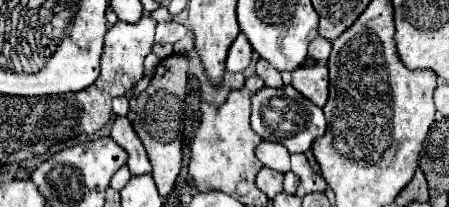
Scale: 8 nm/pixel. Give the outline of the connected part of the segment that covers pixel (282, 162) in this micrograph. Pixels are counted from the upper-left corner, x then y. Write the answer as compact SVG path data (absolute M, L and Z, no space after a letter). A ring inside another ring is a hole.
M260 142L256 146L256 158L266 166L266 168L272 168L272 170L278 170L278 172L288 172L290 170L290 154L288 150L284 150L284 146L276 144L276 142Z

